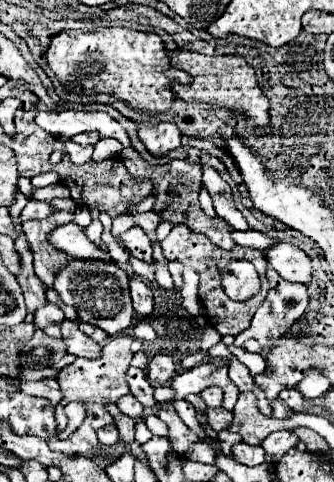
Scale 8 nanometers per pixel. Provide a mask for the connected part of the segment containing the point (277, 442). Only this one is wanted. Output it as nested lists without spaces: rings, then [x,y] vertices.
[[[282,430],[282,432],[272,432],[268,438],[264,438],[262,446],[266,450],[266,462],[268,464],[278,464],[282,454],[286,454],[286,450],[294,448],[298,442],[298,436],[290,430]]]

